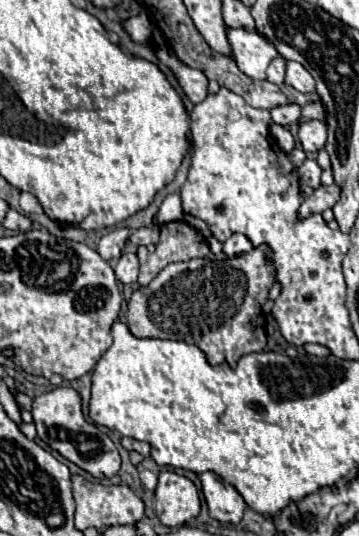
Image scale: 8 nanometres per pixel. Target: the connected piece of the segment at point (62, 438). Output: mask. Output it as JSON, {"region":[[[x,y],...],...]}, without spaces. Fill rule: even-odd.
{"region":[[[60,386],[36,396],[32,400],[32,416],[38,438],[46,442],[52,450],[60,452],[66,460],[92,474],[94,478],[112,478],[120,470],[120,454],[114,442],[106,434],[102,434],[94,424],[88,424],[84,420],[80,394],[72,386]]]}

